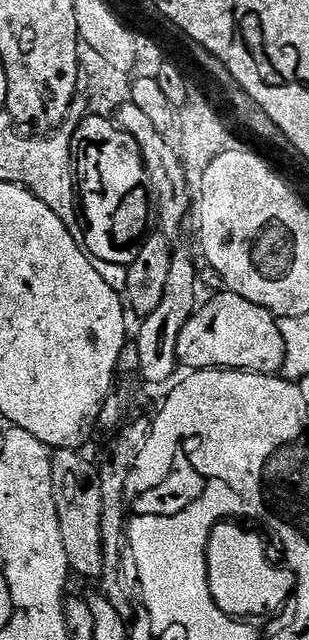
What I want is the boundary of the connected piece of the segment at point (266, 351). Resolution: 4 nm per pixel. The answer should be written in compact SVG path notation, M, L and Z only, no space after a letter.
M223 293L216 295L208 304L197 306L195 313L186 321L178 343L178 357L188 369L243 369L261 373L276 373L284 365L284 338L279 331L277 316L264 307L246 301L241 295Z

